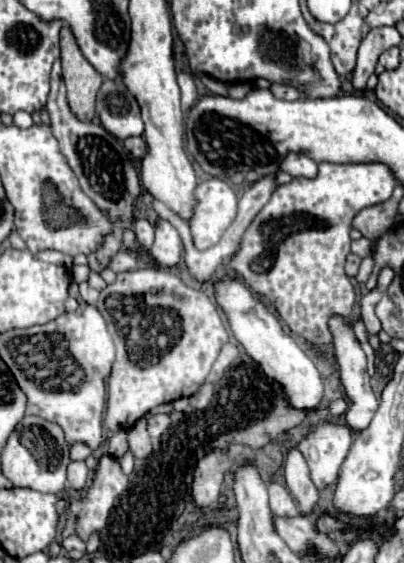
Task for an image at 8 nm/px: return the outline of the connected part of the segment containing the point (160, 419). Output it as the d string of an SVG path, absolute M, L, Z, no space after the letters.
M168 414L148 416L148 432L150 432L152 438L158 438L168 426L170 426L170 418L168 418Z

